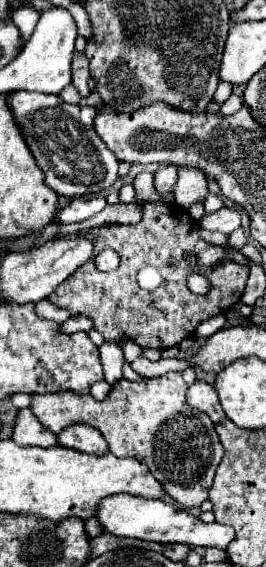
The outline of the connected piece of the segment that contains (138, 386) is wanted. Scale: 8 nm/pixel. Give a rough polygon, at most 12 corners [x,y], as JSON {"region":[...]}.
{"region":[[179,373],[119,379],[103,401],[31,395],[53,433],[99,429],[167,495],[207,499],[223,447]]}

